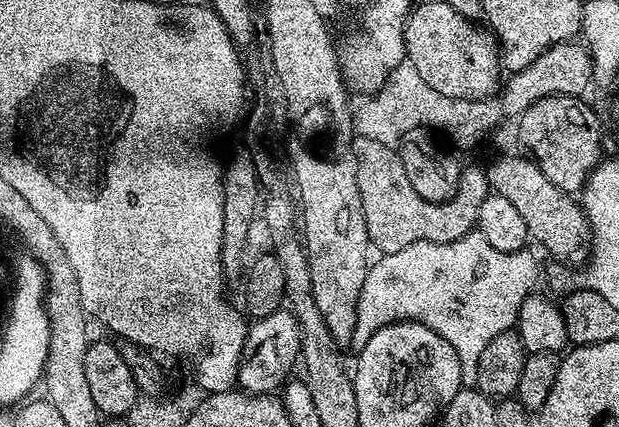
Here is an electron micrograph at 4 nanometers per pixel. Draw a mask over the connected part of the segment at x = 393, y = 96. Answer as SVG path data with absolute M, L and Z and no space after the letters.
M412 68L395 70L373 102L370 118L362 122L361 133L389 146L401 143L407 136L423 128L434 132L447 130L458 142L478 142L497 124L498 118L500 119L500 106L497 101L465 102L463 98L440 96L440 92L436 92L436 88L428 88L428 84L420 80L420 72Z

